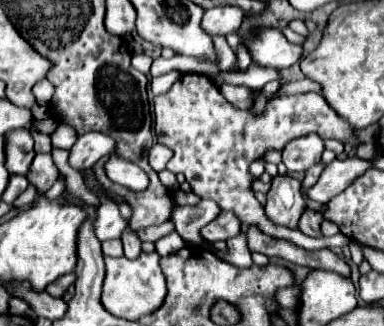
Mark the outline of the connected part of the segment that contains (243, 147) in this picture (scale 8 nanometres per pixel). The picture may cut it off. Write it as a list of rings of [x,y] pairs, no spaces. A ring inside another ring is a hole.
[[[185,74],[181,76],[167,94],[153,100],[155,106],[155,134],[157,142],[173,150],[173,158],[167,168],[175,174],[185,174],[193,192],[201,198],[215,200],[223,210],[235,210],[239,220],[247,226],[257,224],[261,232],[293,242],[295,246],[307,250],[320,250],[349,245],[351,240],[341,232],[332,237],[314,238],[303,234],[301,230],[275,226],[263,212],[263,206],[255,200],[251,192],[251,174],[249,164],[261,158],[269,148],[283,150],[289,141],[303,134],[319,134],[325,138],[341,140],[343,144],[353,144],[353,128],[337,116],[327,100],[321,94],[307,92],[295,96],[276,97],[269,102],[261,116],[255,116],[253,110],[231,110],[231,104],[221,96],[219,88],[207,76]]]

